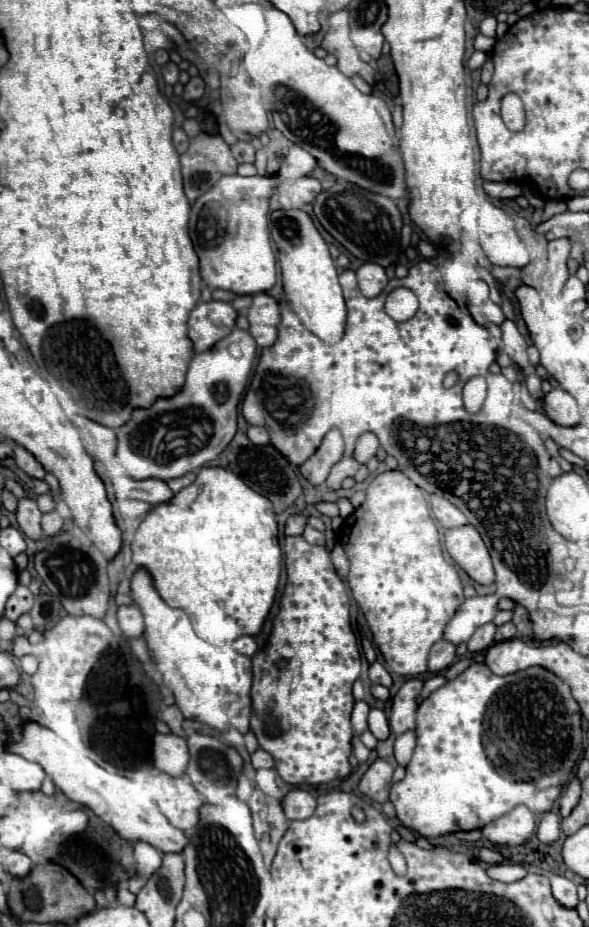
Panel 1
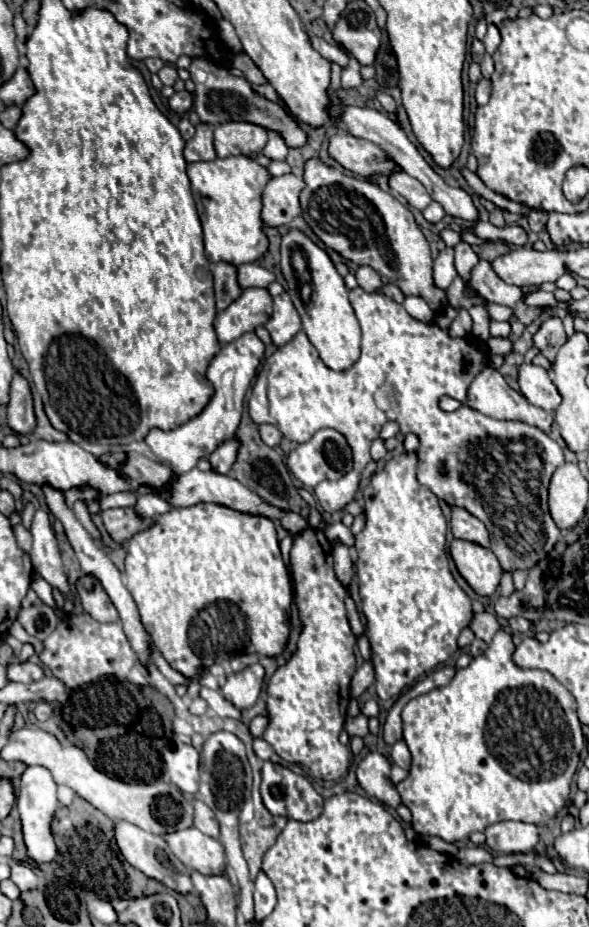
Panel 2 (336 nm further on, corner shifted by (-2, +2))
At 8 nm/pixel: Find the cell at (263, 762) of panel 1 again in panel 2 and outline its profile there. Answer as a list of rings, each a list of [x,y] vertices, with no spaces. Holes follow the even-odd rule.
[[[254,738],[254,752],[256,752],[256,756],[262,758],[262,760],[272,758],[272,754],[274,754],[272,746],[270,746],[264,738]]]

